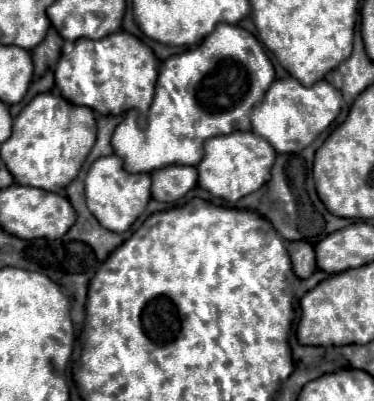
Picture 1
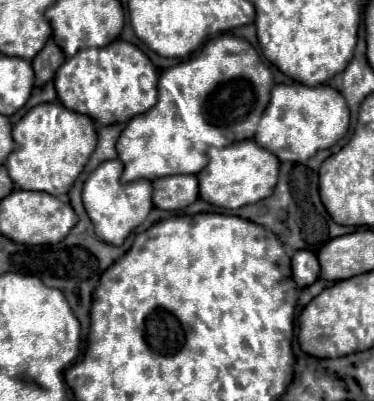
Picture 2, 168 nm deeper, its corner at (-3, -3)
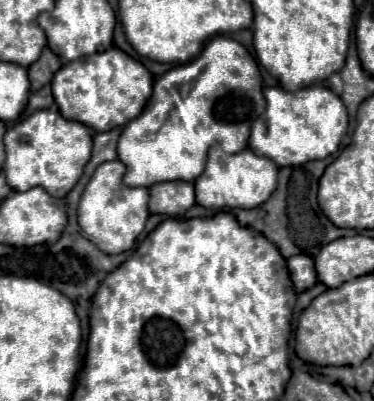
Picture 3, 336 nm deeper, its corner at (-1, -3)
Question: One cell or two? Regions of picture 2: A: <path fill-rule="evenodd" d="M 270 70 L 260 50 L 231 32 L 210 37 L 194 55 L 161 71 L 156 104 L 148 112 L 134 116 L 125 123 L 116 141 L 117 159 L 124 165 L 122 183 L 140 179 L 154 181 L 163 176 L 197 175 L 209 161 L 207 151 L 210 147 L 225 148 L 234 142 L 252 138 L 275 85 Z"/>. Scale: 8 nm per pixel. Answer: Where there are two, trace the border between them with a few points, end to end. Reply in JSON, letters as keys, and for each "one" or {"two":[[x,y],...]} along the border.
{"A":"one"}

